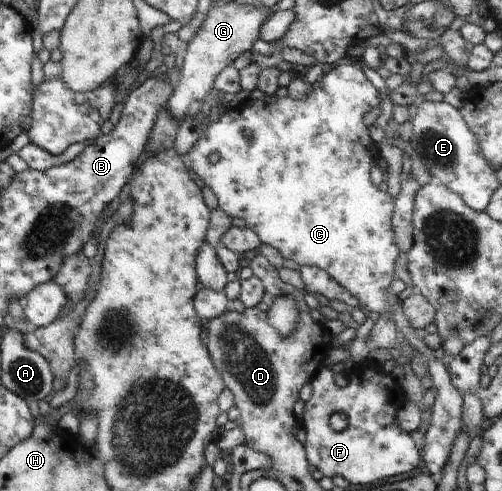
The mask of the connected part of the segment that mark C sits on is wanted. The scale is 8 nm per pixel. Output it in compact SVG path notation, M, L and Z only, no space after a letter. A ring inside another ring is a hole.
M346 58L329 67L318 83L311 83L312 89L306 97L277 97L274 93L260 99L246 99L242 103L233 102L227 112L204 128L188 157L192 161L192 169L212 189L224 213L245 221L246 228L252 229L263 244L275 247L284 258L292 259L301 266L314 265L324 269L356 297L369 314L386 315L394 323L399 338L404 337L415 353L424 355L436 401L431 407L430 426L424 433L421 457L431 475L438 475L444 471L452 445L461 432L463 397L450 381L452 377L444 358L438 359L434 350L416 337L415 327L408 323L400 298L388 293L400 250L394 243L392 233L393 198L370 180L370 169L380 155L377 144L372 141L364 125L364 116L378 106L380 92L366 78L362 69L361 61ZM211 153L219 154L218 162L210 160Z

